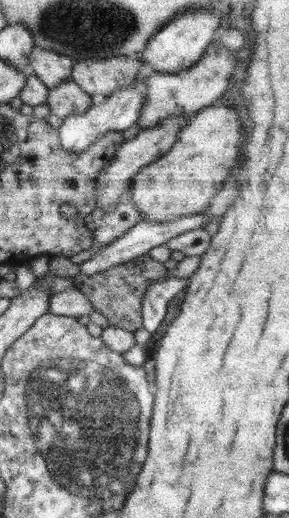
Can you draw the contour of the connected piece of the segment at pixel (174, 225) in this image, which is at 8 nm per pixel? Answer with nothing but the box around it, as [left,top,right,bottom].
[80,212,208,277]

